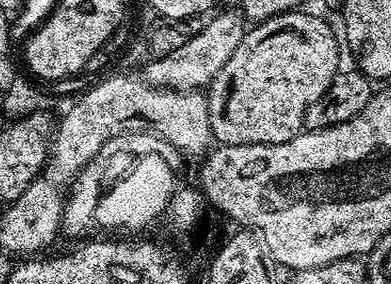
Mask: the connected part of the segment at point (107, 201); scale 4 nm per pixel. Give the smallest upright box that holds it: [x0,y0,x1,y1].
[93,151,177,231]

